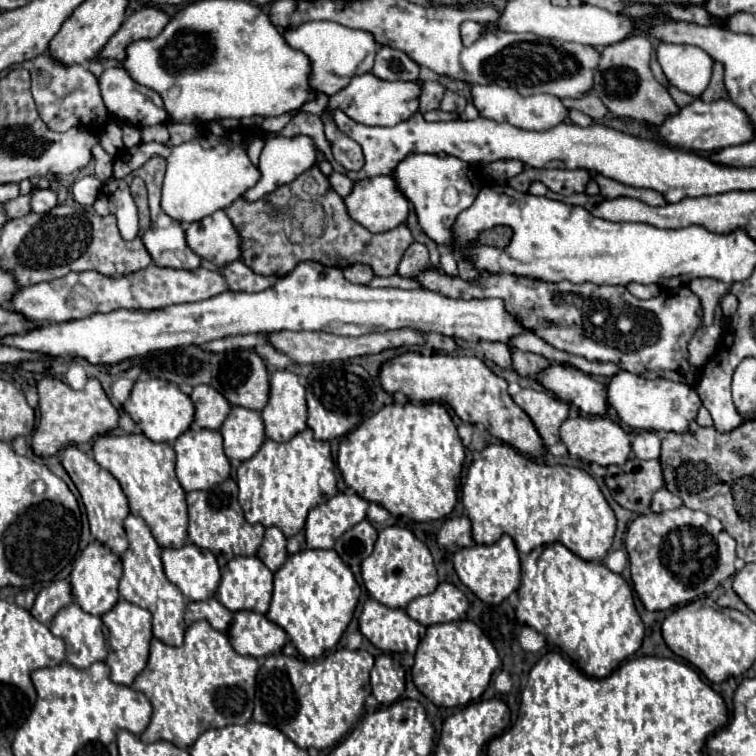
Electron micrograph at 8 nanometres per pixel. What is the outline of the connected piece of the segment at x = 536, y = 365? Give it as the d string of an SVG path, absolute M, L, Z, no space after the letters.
M510 347L510 353L512 353L512 367L524 375L524 377L534 377L538 371L546 369L548 367L548 359L544 359L542 355L534 355L534 353L524 353L524 351L518 351L516 347Z

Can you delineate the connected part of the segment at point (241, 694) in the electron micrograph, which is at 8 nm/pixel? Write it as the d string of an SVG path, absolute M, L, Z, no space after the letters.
M196 621L186 629L182 647L170 647L152 639L148 665L132 683L132 689L142 691L154 707L152 721L140 739L144 743L170 741L188 749L210 727L248 723L254 709L258 667L254 657L236 653L228 635L212 629L206 621Z

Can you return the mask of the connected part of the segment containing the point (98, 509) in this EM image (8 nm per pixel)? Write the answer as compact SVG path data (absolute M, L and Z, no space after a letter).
M70 445L62 451L62 465L80 491L80 497L82 497L82 503L86 507L86 515L88 515L88 523L90 523L90 531L92 531L94 539L108 545L116 555L122 555L128 549L124 519L130 515L130 509L128 509L128 499L120 487L120 483L112 477L110 471L102 469L92 457L88 457L76 445Z

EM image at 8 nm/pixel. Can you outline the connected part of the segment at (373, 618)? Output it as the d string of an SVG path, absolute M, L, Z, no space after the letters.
M374 599L364 603L360 615L360 631L374 647L388 653L406 652L414 655L420 639L412 635L409 626L423 628L404 609L390 609Z

